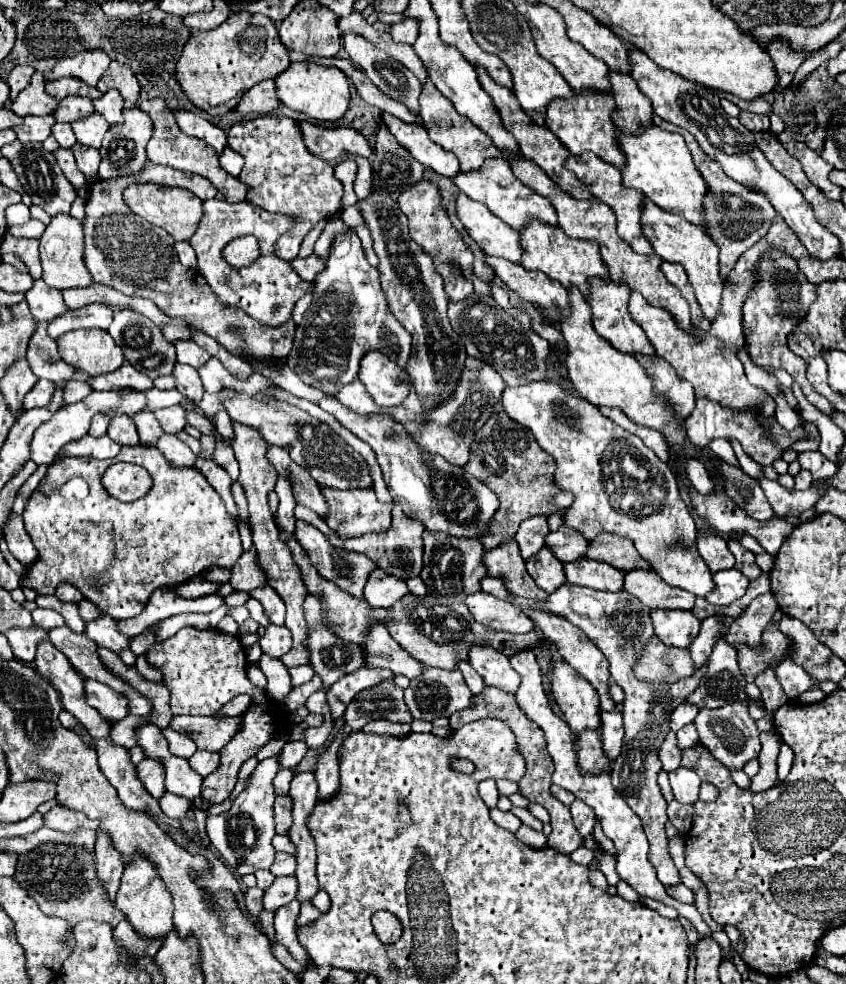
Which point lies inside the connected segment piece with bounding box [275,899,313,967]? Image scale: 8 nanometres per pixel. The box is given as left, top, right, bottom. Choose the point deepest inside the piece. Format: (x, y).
(285, 917)

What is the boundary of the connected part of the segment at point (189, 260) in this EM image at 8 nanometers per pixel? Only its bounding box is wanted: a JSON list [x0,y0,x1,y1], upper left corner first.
[175,241,193,267]

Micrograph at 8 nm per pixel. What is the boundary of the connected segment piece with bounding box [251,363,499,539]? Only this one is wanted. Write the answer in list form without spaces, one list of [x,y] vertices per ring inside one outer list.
[[[251,363],[255,371],[261,375],[273,379],[281,389],[293,393],[295,397],[303,397],[311,403],[317,403],[323,411],[331,413],[343,427],[347,427],[351,433],[355,433],[359,439],[363,439],[377,455],[377,461],[383,471],[383,479],[389,487],[389,493],[393,497],[393,503],[399,503],[403,513],[411,519],[419,519],[425,529],[429,531],[443,531],[453,537],[465,537],[465,539],[479,539],[485,535],[485,527],[489,525],[489,519],[493,519],[499,503],[497,495],[479,479],[469,475],[461,467],[449,465],[439,455],[427,455],[423,453],[415,441],[409,439],[405,429],[385,415],[373,415],[373,417],[361,417],[353,413],[351,409],[343,407],[333,395],[321,393],[319,389],[313,389],[305,385],[289,367],[287,363],[279,363],[277,367],[265,367],[257,363]]]

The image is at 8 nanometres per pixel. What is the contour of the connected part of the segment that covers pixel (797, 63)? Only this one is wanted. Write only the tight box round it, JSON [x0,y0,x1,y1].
[765,39,807,91]

